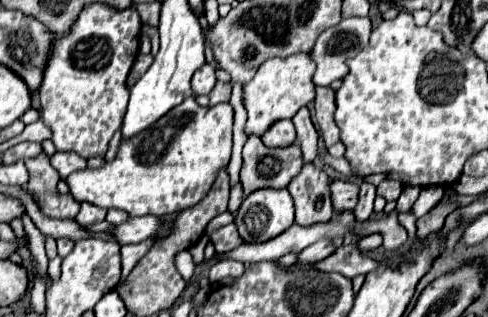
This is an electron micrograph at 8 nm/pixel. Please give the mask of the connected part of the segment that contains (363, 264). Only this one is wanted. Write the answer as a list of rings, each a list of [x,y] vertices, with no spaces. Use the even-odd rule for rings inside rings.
[[[356,244],[340,246],[330,254],[330,258],[326,258],[326,262],[312,264],[312,268],[318,272],[338,272],[338,274],[348,274],[350,278],[378,270],[378,266],[380,266],[380,262],[368,258],[368,256],[362,256],[360,250],[356,248]]]

